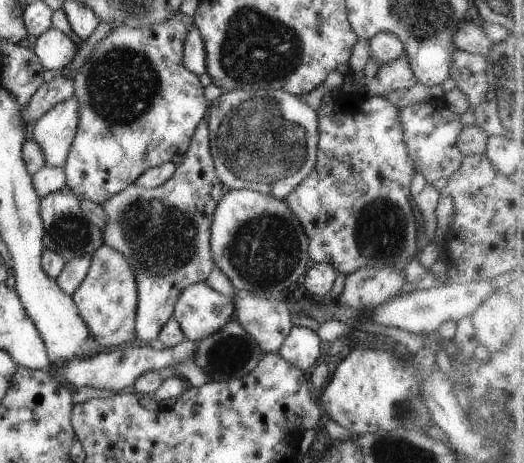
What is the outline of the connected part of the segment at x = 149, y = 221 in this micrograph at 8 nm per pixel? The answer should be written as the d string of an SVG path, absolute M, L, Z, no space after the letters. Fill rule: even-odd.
M203 118L193 131L185 157L173 169L169 179L153 188L143 188L131 183L100 204L105 215L105 227L102 230L104 244L125 259L137 283L133 337L142 343L155 344L159 331L172 318L173 303L179 297L179 293L187 285L204 281L211 269L214 269L209 246L209 229L213 220L213 209L223 196L223 187L221 181L217 179L208 142L207 121Z

